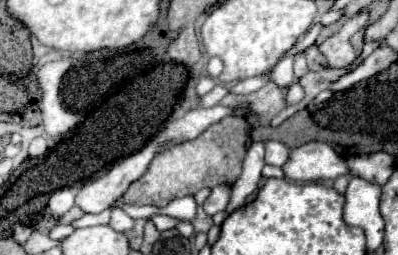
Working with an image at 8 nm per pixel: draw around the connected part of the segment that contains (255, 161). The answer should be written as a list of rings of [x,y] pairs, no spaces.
[[[253,142],[243,160],[243,172],[237,178],[237,182],[231,186],[231,202],[227,206],[227,212],[235,212],[237,208],[241,208],[245,204],[245,198],[257,190],[257,182],[265,166],[263,156],[265,156],[265,144]]]

